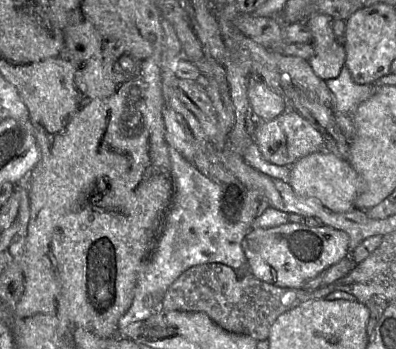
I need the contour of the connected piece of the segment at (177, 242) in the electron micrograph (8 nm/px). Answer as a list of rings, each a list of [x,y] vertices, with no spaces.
[[[168,148],[168,152],[176,193],[149,262],[139,274],[132,304],[118,322],[119,329],[156,313],[157,310],[151,310],[144,305],[145,297],[152,292],[165,293],[183,272],[192,267],[220,263],[236,270],[248,265],[241,247],[248,228],[240,222],[230,222],[223,216],[220,186],[197,170],[176,149]]]

